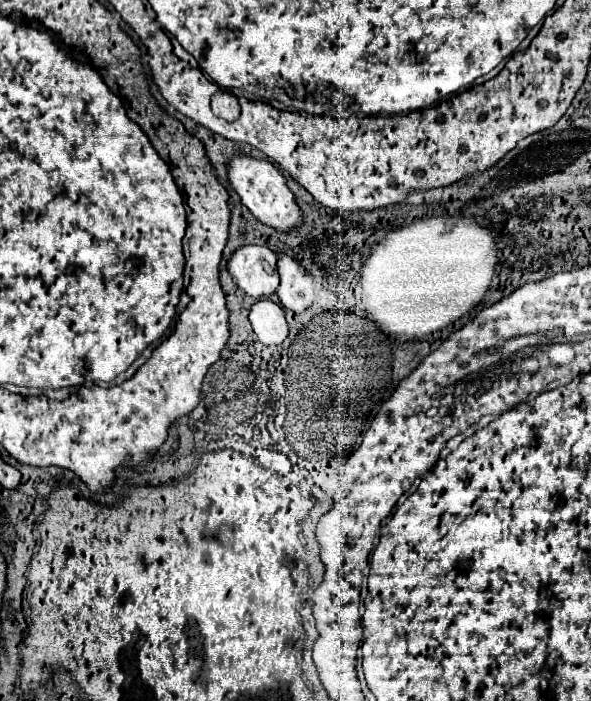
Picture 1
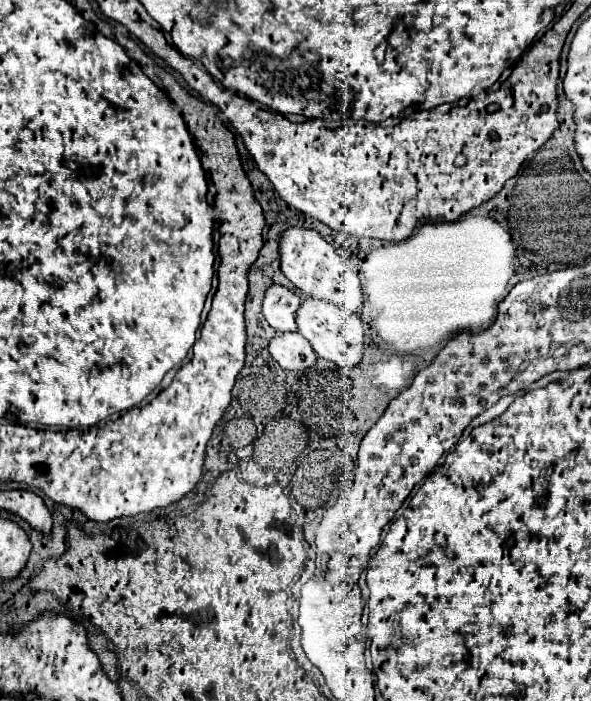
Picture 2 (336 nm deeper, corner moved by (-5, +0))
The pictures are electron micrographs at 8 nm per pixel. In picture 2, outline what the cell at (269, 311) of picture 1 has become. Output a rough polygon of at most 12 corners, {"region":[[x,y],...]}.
{"region":[[281,332],[269,352],[285,370],[305,370],[317,360],[299,332]]}

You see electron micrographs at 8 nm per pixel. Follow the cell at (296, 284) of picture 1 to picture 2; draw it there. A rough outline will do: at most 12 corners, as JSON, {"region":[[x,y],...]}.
{"region":[[303,298],[297,328],[317,356],[351,368],[363,326],[333,302]]}

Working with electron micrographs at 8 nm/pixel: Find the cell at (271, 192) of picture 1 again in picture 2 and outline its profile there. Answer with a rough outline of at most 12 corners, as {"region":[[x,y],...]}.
{"region":[[317,230],[279,236],[281,272],[359,314],[357,276]]}

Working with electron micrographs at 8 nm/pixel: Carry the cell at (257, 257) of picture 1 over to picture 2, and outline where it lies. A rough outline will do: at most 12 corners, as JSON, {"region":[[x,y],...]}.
{"region":[[281,286],[265,290],[263,314],[277,332],[297,330],[301,298]]}

